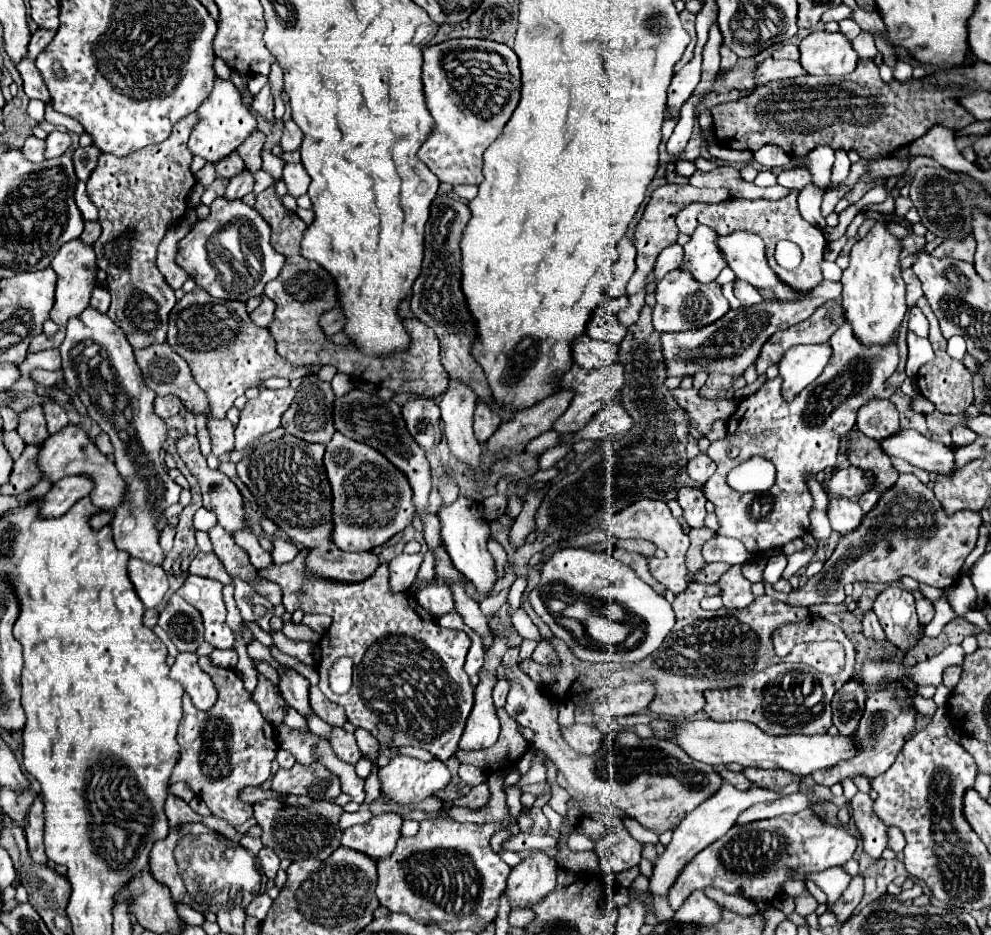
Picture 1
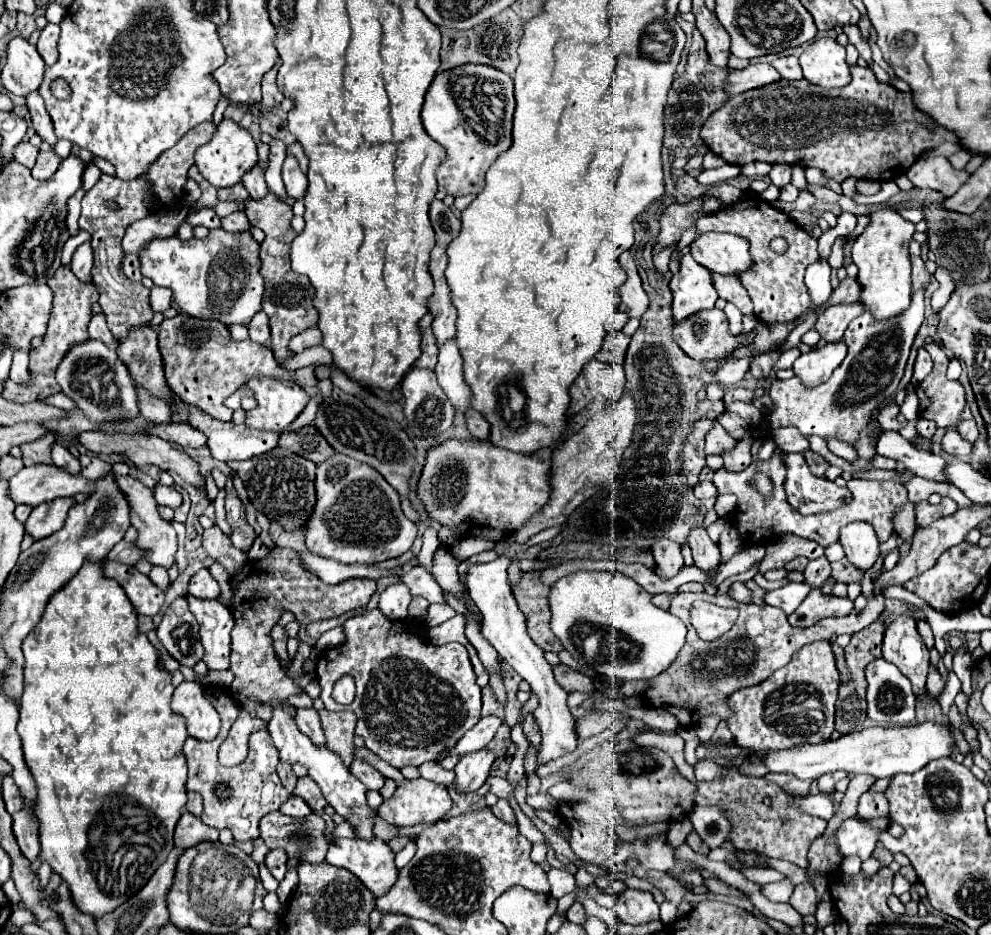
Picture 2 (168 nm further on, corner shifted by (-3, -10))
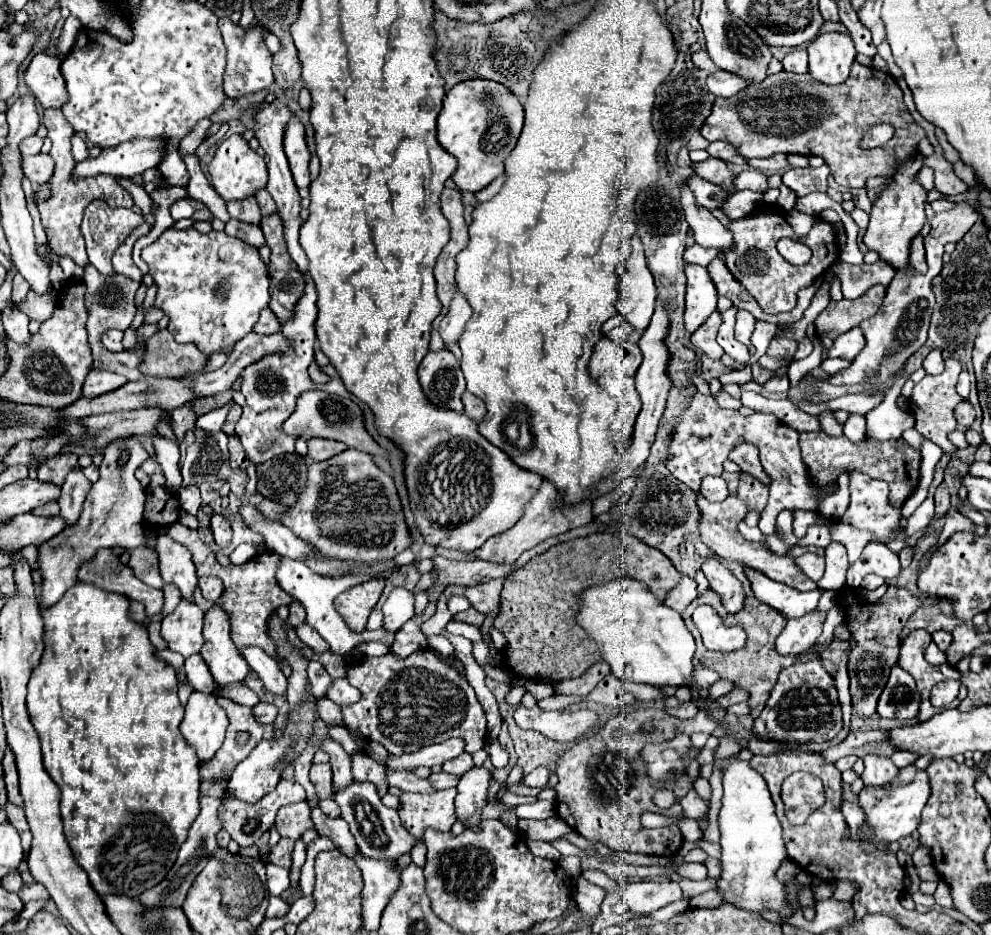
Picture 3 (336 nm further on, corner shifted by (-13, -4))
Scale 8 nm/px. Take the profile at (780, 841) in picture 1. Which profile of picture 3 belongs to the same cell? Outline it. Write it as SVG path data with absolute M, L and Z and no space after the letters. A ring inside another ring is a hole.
M913 764L901 768L899 774L891 782L887 782L885 786L863 788L859 792L859 804L863 806L863 810L867 814L867 822L871 826L871 832L861 830L861 834L867 836L875 844L881 844L883 840L895 842L895 840L909 836L919 826L921 810L923 810L929 794L931 794L931 786L929 786L927 772L915 768Z

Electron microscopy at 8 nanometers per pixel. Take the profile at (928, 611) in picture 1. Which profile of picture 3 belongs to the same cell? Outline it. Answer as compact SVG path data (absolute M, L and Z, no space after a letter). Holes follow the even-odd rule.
M939 630L939 632L933 634L933 642L935 642L935 644L939 646L939 650L945 652L945 654L947 654L947 648L951 646L951 640L953 640L951 632L943 632L943 630Z

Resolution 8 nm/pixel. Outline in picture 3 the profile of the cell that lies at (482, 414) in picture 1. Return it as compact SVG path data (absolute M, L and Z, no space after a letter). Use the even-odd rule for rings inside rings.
M465 392L465 394L463 394L463 406L465 406L465 414L467 414L469 418L473 418L475 422L481 422L481 418L483 418L485 412L487 412L483 400L477 398L477 396L471 394L471 392Z

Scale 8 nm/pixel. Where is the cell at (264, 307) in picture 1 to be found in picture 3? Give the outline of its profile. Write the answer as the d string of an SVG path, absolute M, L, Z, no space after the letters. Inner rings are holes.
M265 308L253 330L257 334L275 334L275 332L279 332L279 326L281 326L281 322L275 318L275 314L271 314L271 310Z

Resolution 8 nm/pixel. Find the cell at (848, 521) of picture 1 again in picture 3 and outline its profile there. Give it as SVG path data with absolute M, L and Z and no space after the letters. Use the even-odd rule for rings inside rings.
M881 542L867 544L861 558L847 570L847 584L851 588L857 588L867 574L879 574L885 580L897 578L901 574L899 556Z

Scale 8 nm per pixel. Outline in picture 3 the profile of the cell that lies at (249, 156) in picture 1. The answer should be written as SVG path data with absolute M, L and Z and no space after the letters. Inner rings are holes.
M265 188L259 190L259 194L255 194L255 198L257 198L257 204L259 204L263 216L271 216L271 214L275 214L275 202L273 202L273 198L267 194Z

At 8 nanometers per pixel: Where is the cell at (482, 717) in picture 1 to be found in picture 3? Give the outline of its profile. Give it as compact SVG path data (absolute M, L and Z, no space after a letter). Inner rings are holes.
M473 766L457 784L455 798L455 816L465 824L467 830L479 830L481 810L487 804L487 788L489 788L491 772L483 766Z

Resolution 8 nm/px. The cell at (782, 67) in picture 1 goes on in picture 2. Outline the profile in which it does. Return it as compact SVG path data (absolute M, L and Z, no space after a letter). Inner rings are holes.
M749 64L743 70L731 70L729 80L725 82L725 90L733 96L773 84L777 80L781 80L781 74L771 64Z

